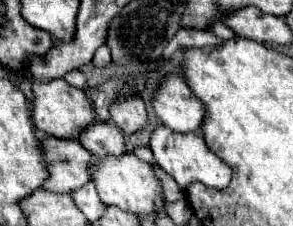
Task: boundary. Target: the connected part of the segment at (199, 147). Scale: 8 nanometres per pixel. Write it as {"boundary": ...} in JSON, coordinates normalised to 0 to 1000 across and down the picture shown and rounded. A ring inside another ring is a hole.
{"boundary":[[[543,558],[522,602],[515,602],[515,664],[543,717],[543,735],[577,770],[590,779],[590,796],[618,823],[618,832],[638,832],[645,814],[659,805],[686,805],[700,823],[720,823],[720,832],[741,832],[741,841],[761,841],[768,823],[782,823],[788,805],[788,735],[775,717],[761,717],[754,699],[741,699],[713,646],[700,637],[700,611],[693,593],[679,584],[679,602],[666,602],[659,584],[645,593],[611,593],[611,584],[590,584],[577,575],[570,558]]]}

